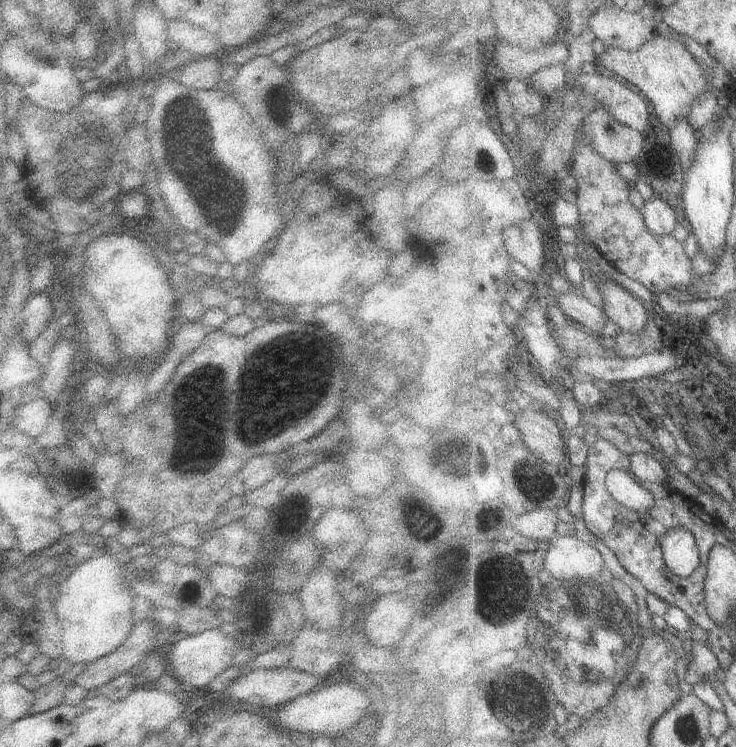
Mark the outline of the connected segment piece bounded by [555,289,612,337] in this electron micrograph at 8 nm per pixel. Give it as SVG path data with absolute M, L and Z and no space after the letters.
M578 291L555 294L559 298L556 303L564 314L577 320L584 326L591 328L596 336L600 336L603 330L612 324L605 307L596 306Z

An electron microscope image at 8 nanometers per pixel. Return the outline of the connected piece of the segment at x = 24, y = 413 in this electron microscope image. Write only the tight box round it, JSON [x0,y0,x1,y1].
[10,398,54,436]

